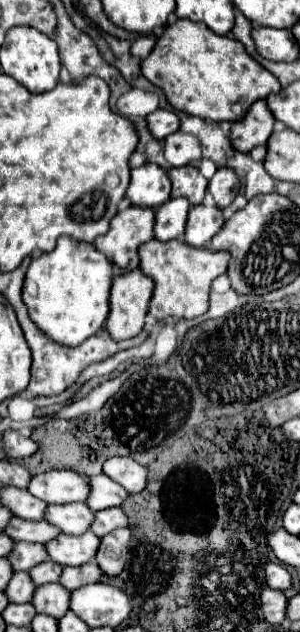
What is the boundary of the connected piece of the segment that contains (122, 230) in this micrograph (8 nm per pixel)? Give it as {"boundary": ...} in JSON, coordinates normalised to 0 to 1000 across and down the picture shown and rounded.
{"boundary":[[[440,324],[400,334],[367,356],[353,372],[333,372],[313,388],[340,397],[380,419],[380,435],[440,429],[460,422],[460,391],[513,378],[513,331]]]}

